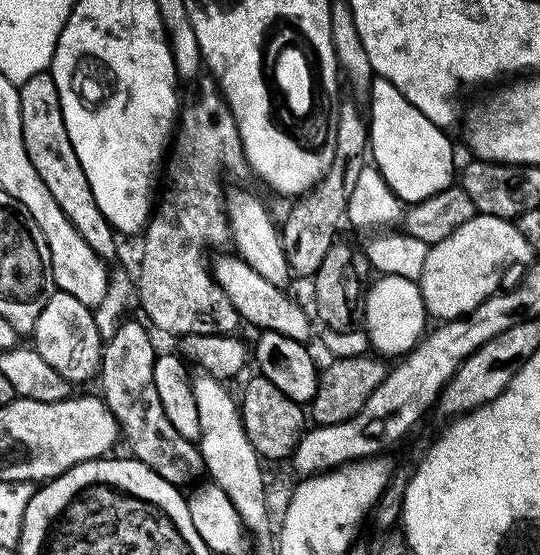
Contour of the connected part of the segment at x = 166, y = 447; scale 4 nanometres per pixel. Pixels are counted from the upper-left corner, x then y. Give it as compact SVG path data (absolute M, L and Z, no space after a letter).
M121 320L116 333L106 338L102 346L102 362L97 372L98 392L101 400L106 403L107 410L119 424L122 440L127 440L127 445L131 448L130 456L145 463L145 467L157 471L161 479L180 487L191 487L200 480L199 476L204 476L202 455L198 444L185 439L185 435L174 429L163 413L159 396L155 394L155 384L151 381L157 348L147 334L148 326L142 320L139 321Z

